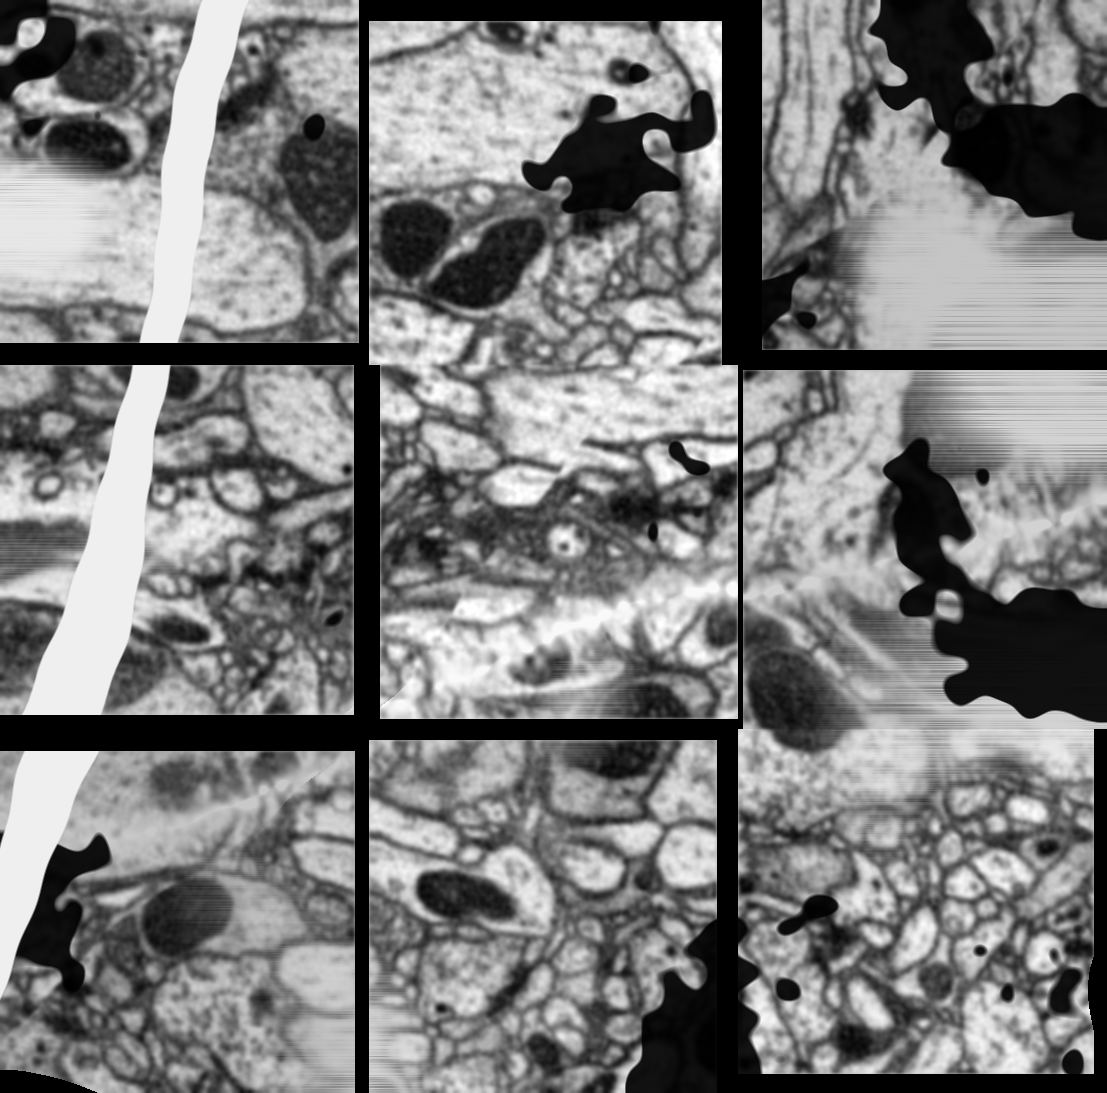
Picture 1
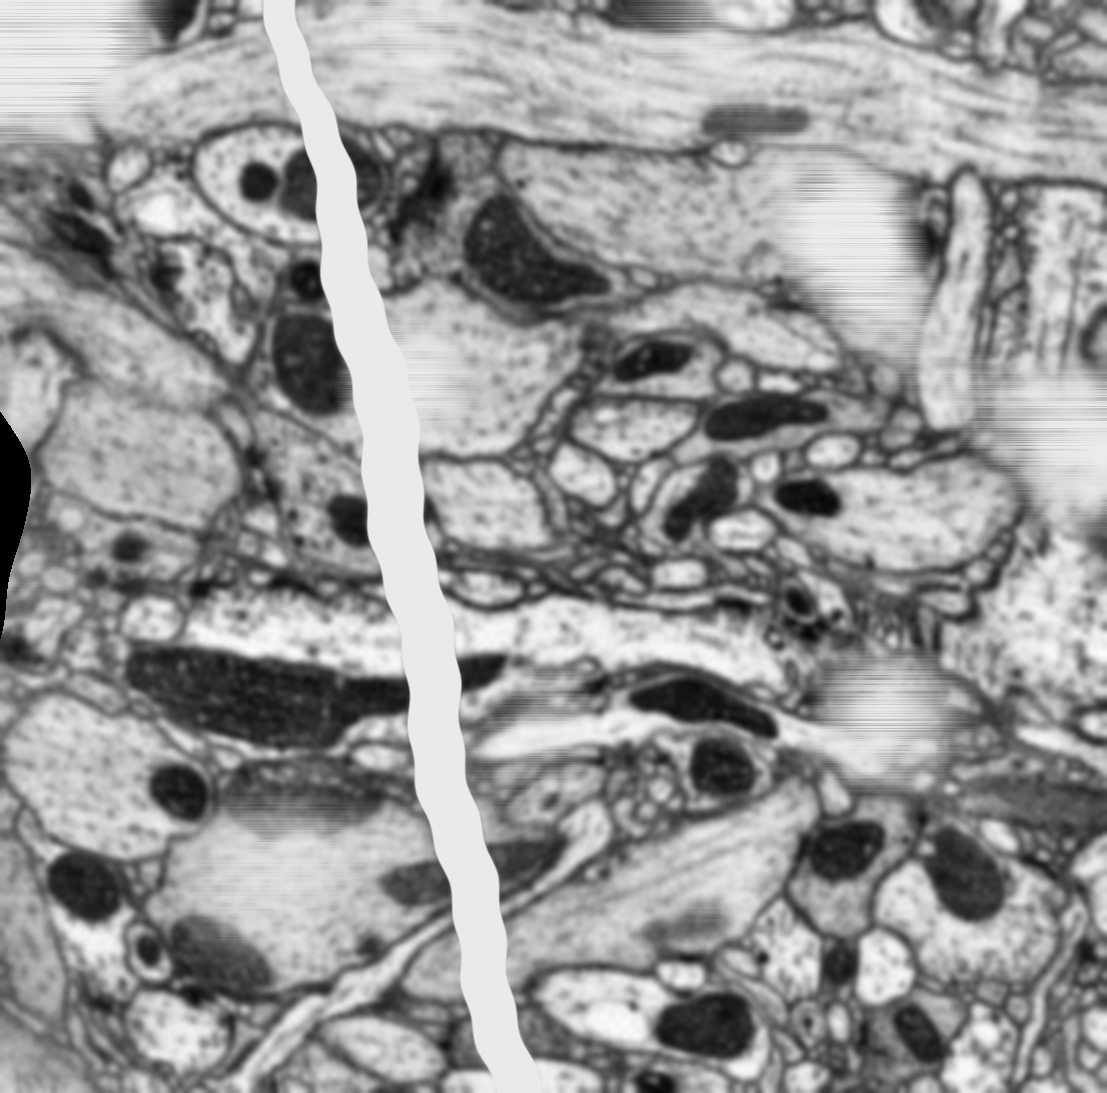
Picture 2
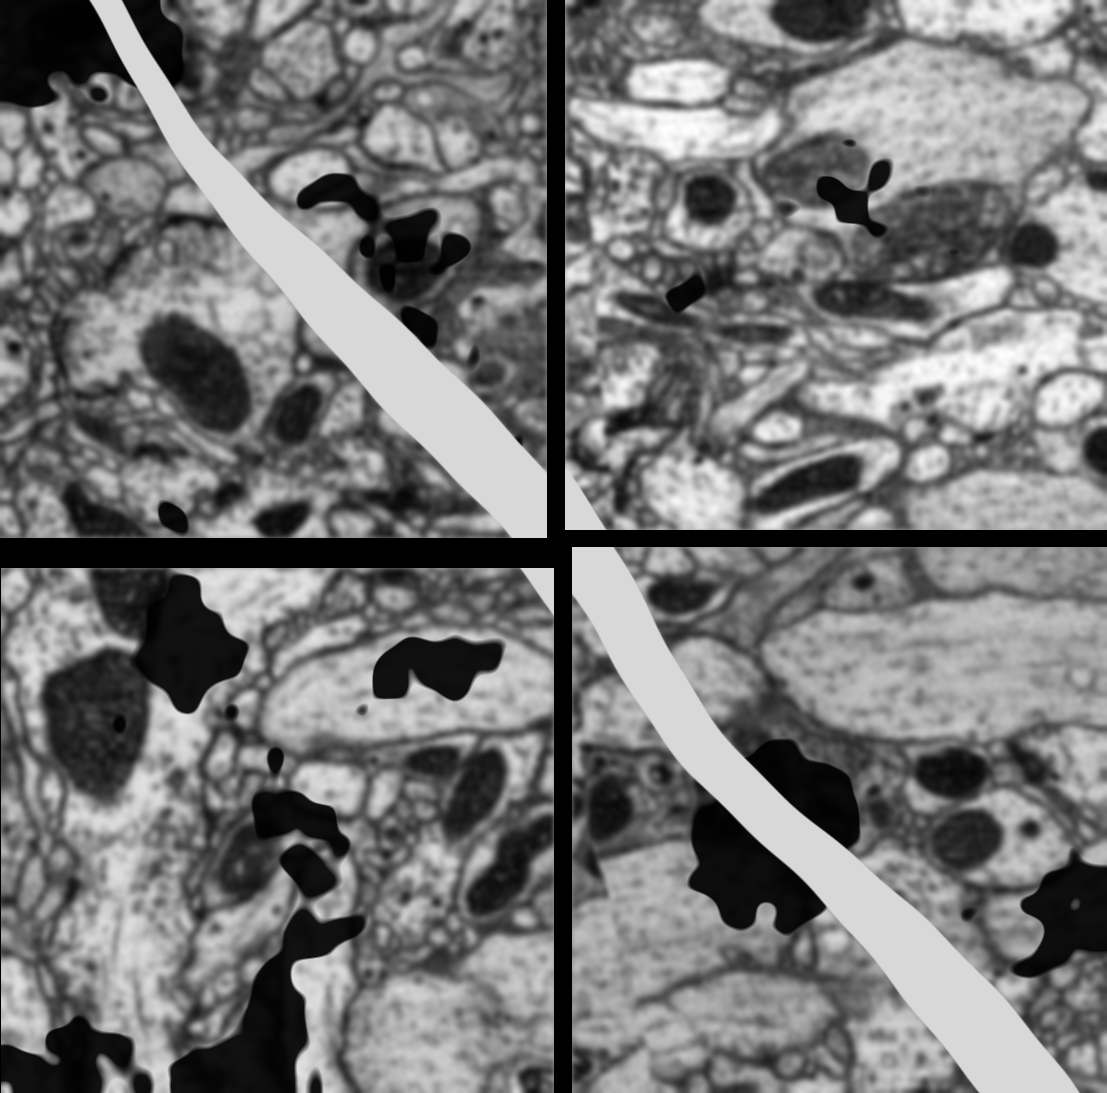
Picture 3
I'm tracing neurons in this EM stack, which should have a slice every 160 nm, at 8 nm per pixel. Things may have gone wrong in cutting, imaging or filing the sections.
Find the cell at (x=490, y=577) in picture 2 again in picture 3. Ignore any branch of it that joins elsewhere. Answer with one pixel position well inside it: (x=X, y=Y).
(x=775, y=426)

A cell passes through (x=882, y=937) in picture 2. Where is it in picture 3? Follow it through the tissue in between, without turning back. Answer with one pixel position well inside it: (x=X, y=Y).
(x=299, y=175)

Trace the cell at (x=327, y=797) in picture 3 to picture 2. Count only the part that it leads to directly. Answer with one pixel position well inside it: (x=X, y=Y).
(x=837, y=450)

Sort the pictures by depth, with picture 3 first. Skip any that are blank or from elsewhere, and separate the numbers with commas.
3, 1, 2

